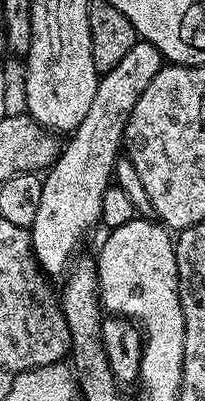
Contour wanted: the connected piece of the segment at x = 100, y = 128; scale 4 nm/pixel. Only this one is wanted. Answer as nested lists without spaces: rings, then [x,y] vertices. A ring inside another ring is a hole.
[[[136,41],[118,65],[100,74],[97,97],[93,97],[93,105],[89,105],[85,121],[70,132],[68,139],[71,140],[62,144],[55,162],[42,176],[41,206],[37,208],[37,217],[29,230],[31,253],[44,275],[62,276],[76,258],[75,250],[82,245],[87,230],[100,222],[101,197],[105,189],[112,186],[115,161],[121,155],[129,113],[133,113],[137,97],[145,93],[145,85],[149,85],[164,66],[163,54],[153,44]]]

